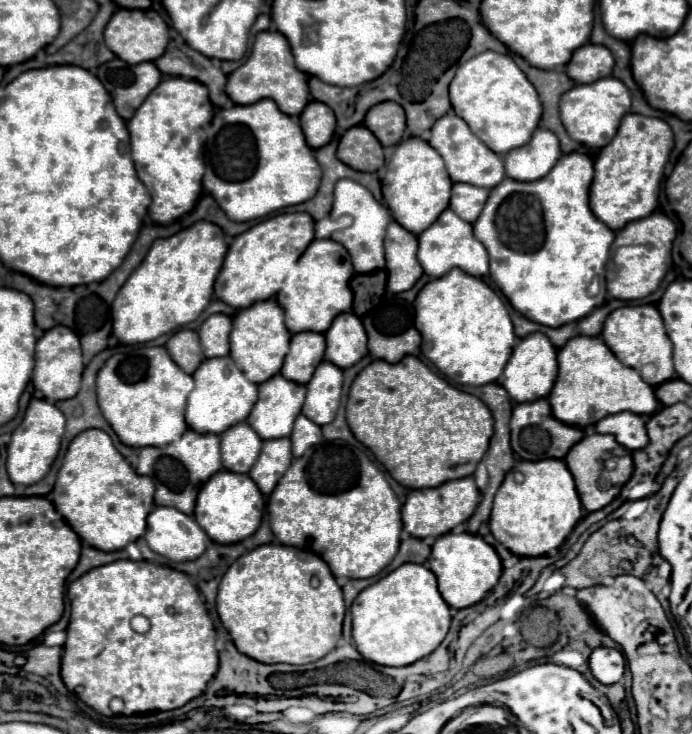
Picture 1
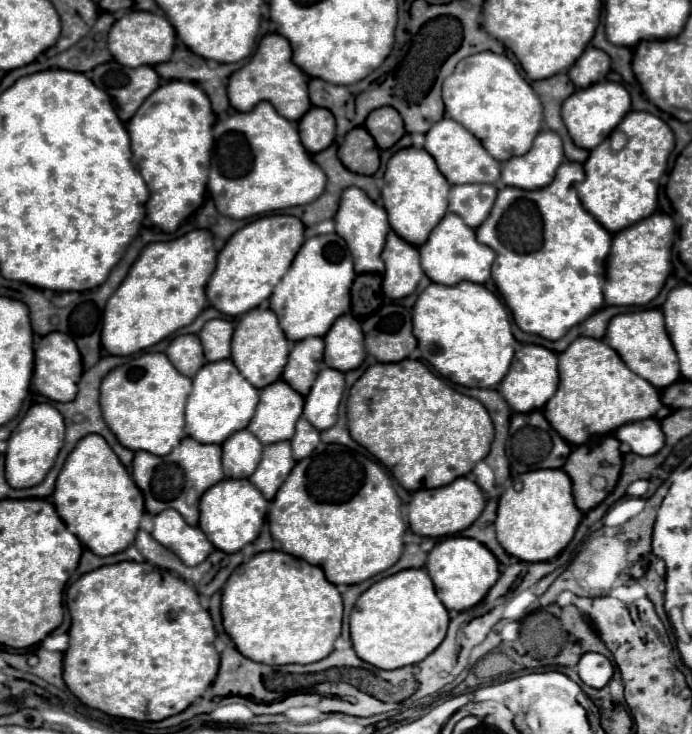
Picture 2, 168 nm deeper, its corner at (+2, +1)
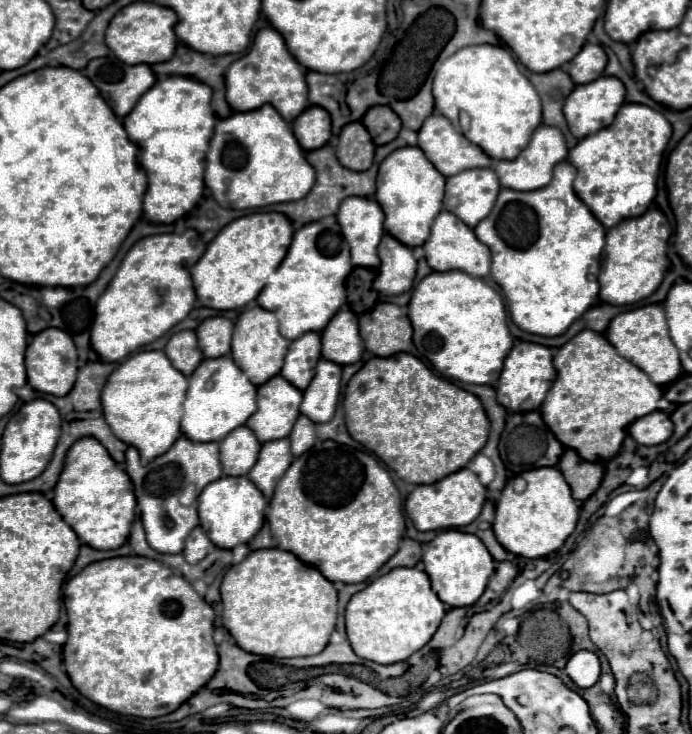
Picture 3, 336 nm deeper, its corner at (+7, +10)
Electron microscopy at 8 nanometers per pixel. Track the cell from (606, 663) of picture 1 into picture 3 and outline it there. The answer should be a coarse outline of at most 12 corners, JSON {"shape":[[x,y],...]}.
{"shape":[[579,650],[565,670],[579,688],[599,680],[595,652]]}

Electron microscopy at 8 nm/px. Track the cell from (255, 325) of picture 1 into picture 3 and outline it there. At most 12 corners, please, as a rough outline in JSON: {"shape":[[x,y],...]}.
{"shape":[[261,306],[235,322],[231,358],[261,386],[289,348],[277,316]]}

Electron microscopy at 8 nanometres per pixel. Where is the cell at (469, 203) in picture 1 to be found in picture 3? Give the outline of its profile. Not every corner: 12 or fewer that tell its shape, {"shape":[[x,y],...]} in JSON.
{"shape":[[491,168],[447,178],[443,208],[475,228],[501,186]]}

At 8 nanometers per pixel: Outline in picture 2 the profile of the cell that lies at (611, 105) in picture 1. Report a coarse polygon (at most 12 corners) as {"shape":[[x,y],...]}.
{"shape":[[614,81],[576,89],[562,105],[572,141],[602,143],[630,111]]}

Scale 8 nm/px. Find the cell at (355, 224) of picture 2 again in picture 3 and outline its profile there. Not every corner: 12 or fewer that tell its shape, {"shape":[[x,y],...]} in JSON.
{"shape":[[345,198],[337,212],[355,266],[377,268],[383,210]]}

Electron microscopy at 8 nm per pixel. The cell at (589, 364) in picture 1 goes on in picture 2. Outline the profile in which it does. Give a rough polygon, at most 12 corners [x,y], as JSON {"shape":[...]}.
{"shape":[[600,339],[558,355],[544,415],[570,445],[654,417],[660,391]]}

